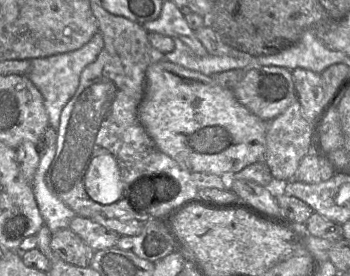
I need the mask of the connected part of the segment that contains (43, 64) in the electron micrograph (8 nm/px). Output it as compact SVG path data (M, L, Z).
M98 31L87 44L78 50L31 60L31 67L27 77L42 94L49 116L49 124L55 130L59 129L62 110L75 94L83 70L96 60L103 47L103 36Z

